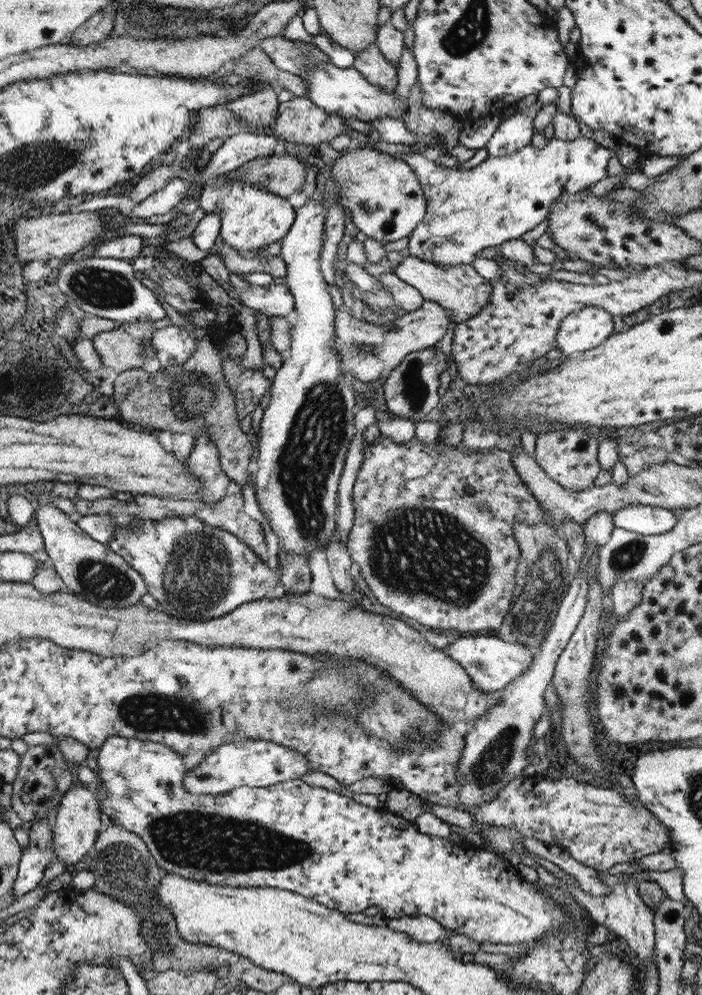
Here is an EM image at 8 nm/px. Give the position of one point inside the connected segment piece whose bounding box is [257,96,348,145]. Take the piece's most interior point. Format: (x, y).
(299, 121)

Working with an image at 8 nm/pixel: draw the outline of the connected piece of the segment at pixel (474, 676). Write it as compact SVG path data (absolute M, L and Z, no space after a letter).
M473 634L470 637L459 637L450 639L449 644L443 649L447 656L450 656L471 680L471 688L479 692L493 692L505 689L507 684L523 674L532 663L533 651L520 643L504 642L504 638Z

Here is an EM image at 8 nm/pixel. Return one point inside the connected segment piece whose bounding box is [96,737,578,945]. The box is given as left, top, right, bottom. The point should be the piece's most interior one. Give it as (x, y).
(291, 836)

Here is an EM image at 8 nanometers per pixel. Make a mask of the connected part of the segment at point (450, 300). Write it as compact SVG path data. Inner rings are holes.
M409 255L402 259L391 273L405 284L413 286L416 291L419 291L423 300L435 301L437 305L447 309L452 320L451 325L466 321L475 313L478 313L479 309L486 305L491 290L490 283L487 283L485 278L481 278L469 264L441 267L441 265L427 263Z

